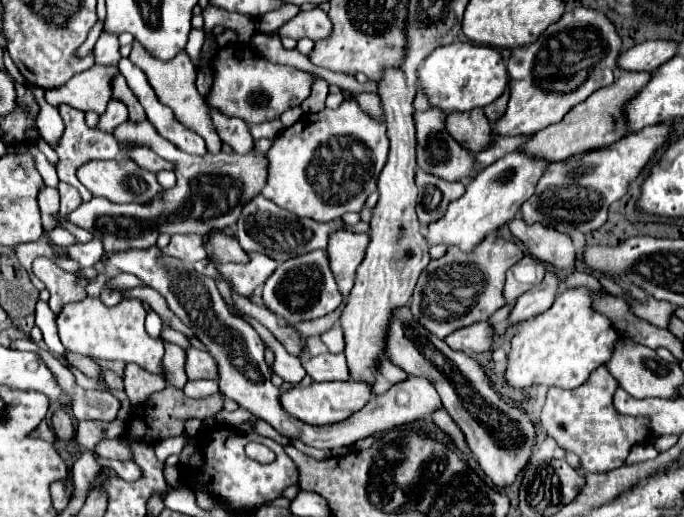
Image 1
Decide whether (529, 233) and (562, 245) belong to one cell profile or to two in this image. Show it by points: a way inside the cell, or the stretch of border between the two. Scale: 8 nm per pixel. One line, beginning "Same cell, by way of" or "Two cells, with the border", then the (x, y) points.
Same cell, by way of (545, 239)

